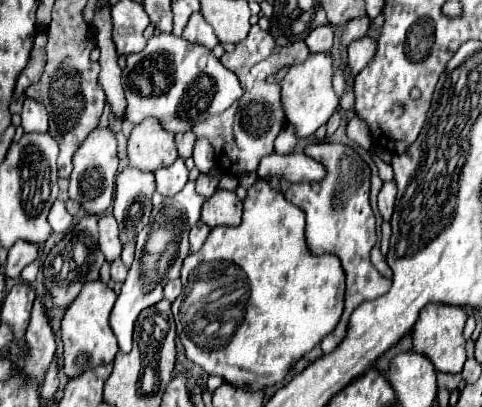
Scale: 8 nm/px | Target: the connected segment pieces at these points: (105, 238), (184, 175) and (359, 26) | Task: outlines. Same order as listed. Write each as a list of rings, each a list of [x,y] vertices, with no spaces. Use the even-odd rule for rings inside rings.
[[[103,215],[99,219],[99,247],[109,263],[121,255],[123,245],[119,241],[119,227],[113,215]]]
[[[177,159],[173,165],[165,169],[157,169],[153,175],[155,175],[155,191],[161,193],[163,197],[171,197],[177,191],[181,191],[181,187],[189,179],[189,171],[181,159]]]
[[[361,17],[361,19],[349,21],[349,23],[345,25],[345,31],[343,31],[341,39],[339,39],[339,45],[341,45],[341,49],[347,49],[347,45],[349,45],[353,39],[359,39],[359,37],[363,37],[363,35],[367,33],[369,25],[371,25],[371,19],[369,19],[369,17]]]

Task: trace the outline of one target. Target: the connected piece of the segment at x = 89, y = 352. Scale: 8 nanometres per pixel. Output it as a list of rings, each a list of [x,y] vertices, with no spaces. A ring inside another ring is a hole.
[[[103,281],[87,283],[81,295],[69,305],[61,321],[61,341],[63,341],[63,371],[67,377],[77,377],[97,365],[113,363],[118,353],[118,345],[109,325],[109,316],[117,301],[117,293],[109,289]]]

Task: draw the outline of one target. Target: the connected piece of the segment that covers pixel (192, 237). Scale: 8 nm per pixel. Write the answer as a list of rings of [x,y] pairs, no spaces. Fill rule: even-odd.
[[[197,223],[195,227],[193,227],[193,231],[189,233],[189,243],[191,243],[191,253],[195,253],[195,251],[199,251],[201,247],[203,247],[203,243],[205,243],[205,239],[207,239],[207,235],[211,233],[211,229],[205,225],[205,223]]]

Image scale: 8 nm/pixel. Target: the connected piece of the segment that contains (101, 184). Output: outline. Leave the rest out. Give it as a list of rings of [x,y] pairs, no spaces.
[[[97,127],[75,151],[73,155],[73,173],[69,177],[69,197],[75,199],[87,213],[103,215],[115,193],[115,175],[117,175],[117,139],[109,127]]]

